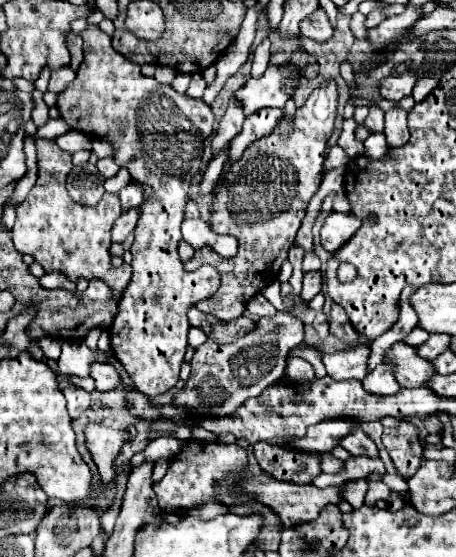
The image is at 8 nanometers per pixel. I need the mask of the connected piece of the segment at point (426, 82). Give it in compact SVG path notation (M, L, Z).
M422 77L422 79L418 79L418 83L416 83L416 87L414 87L414 93L412 93L414 101L416 101L416 103L424 101L424 97L426 97L436 85L438 85L438 79L436 79L436 77Z

